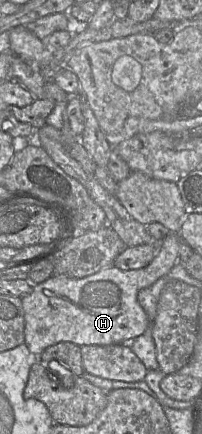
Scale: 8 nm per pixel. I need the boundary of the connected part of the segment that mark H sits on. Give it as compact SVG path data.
M169 232L158 243L155 258L145 267L123 271L111 265L84 278L53 274L44 282L34 285L31 293L21 298L25 320L24 343L29 351L38 357L46 348L59 342L71 342L78 346L110 345L123 343L142 335L148 327L148 317L138 301L138 293L168 275L178 263L179 244L180 233Z

